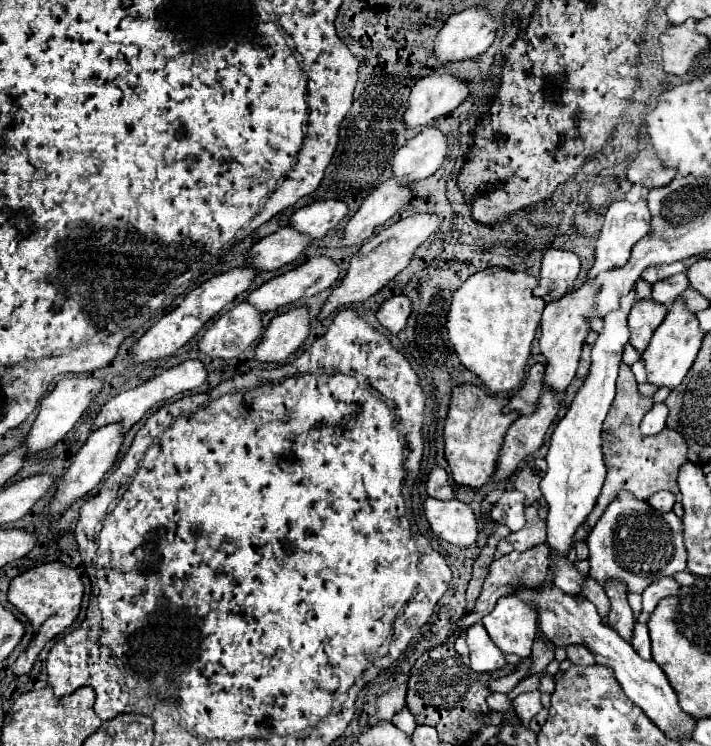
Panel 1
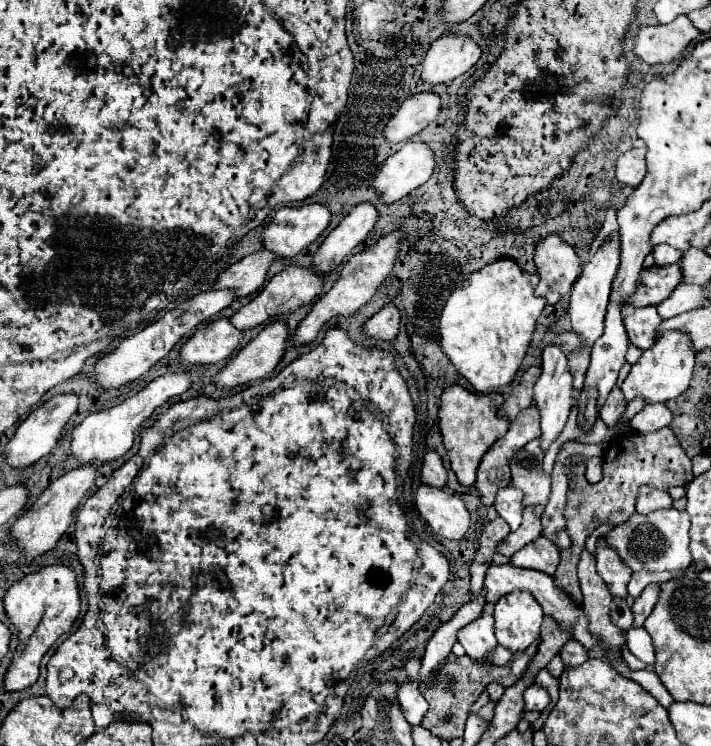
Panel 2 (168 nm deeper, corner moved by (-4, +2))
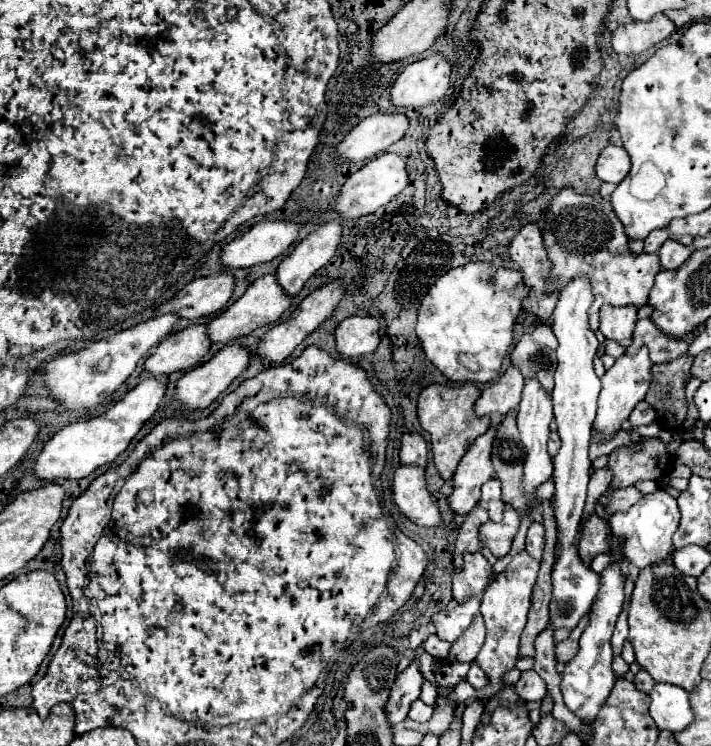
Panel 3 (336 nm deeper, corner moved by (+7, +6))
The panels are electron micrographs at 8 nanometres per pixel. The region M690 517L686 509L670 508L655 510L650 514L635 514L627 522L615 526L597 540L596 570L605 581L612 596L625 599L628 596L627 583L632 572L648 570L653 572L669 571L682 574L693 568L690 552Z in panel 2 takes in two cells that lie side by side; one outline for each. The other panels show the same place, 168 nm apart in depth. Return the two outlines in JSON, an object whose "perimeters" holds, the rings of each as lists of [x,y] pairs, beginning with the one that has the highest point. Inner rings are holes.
{"perimeters":[[[[670,508],[655,510],[650,514],[635,514],[627,522],[615,526],[609,533],[603,535],[609,546],[615,548],[619,557],[632,572],[648,570],[653,572],[669,571],[682,574],[693,568],[690,552],[690,517],[686,509]]],[[[603,536],[597,540],[596,570],[605,581],[612,596],[625,599],[628,596],[627,583],[631,579],[631,568],[625,565],[617,550],[609,546]]]]}

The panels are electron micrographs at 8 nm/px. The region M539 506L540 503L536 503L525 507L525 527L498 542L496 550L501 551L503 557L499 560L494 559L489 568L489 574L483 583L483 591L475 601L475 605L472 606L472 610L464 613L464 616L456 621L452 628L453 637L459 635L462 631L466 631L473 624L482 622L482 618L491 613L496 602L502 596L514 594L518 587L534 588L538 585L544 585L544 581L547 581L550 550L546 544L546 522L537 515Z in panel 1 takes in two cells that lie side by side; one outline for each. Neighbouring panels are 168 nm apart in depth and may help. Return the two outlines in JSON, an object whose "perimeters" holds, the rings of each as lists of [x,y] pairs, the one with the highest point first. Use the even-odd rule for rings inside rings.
{"perimeters":[[[[536,503],[525,507],[525,527],[518,532],[509,534],[507,538],[503,538],[498,542],[496,550],[506,555],[514,551],[528,550],[536,544],[546,543],[546,522],[537,515],[539,506],[540,503]]],[[[546,543],[536,544],[528,550],[514,551],[509,554],[503,555],[499,560],[495,560],[489,568],[489,574],[483,583],[483,591],[480,593],[479,598],[472,606],[472,610],[464,613],[460,620],[456,621],[452,628],[452,636],[455,637],[462,631],[466,631],[473,624],[482,622],[482,618],[486,614],[491,613],[496,606],[496,602],[502,596],[514,594],[518,587],[534,588],[538,585],[544,585],[548,577],[548,563],[550,557],[550,550]]]]}

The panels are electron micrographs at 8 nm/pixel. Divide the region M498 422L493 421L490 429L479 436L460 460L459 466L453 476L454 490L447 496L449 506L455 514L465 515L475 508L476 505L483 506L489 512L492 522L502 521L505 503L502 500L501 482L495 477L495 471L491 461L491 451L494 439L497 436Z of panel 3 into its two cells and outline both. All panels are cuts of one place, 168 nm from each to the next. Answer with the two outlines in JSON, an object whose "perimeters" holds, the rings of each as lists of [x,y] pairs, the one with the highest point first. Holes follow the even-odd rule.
{"perimeters":[[[[493,421],[490,429],[472,443],[460,460],[453,476],[454,490],[447,496],[455,514],[465,515],[479,505],[482,485],[496,478],[491,451],[497,436],[497,425],[498,422]]],[[[497,478],[488,480],[482,485],[479,505],[488,510],[492,522],[502,521],[505,503],[501,496],[501,482]]]]}

